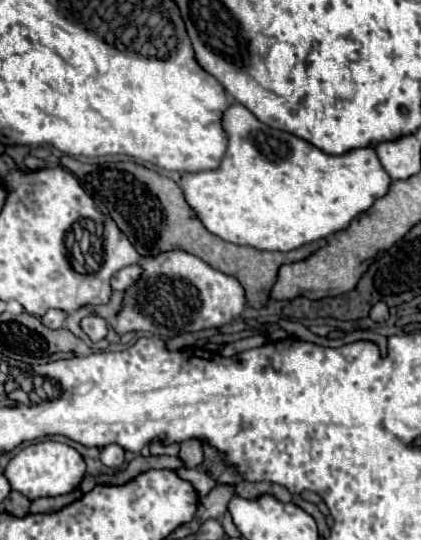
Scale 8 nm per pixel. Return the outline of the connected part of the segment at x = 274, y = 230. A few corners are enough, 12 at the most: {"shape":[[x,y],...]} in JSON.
{"shape":[[241,104],[215,170],[179,186],[227,242],[289,252],[347,228],[391,178]]}

